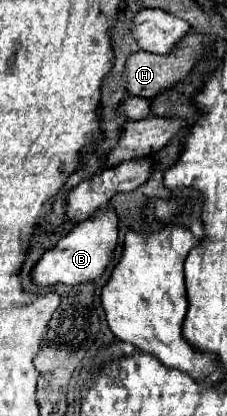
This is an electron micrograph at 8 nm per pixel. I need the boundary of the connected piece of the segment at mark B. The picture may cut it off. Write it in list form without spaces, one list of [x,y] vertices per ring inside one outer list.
[[[98,212],[98,216],[92,216],[80,224],[76,224],[68,236],[58,240],[56,246],[46,250],[40,260],[34,264],[30,276],[32,282],[40,288],[44,286],[54,286],[54,284],[82,284],[88,280],[96,280],[102,276],[106,270],[112,250],[116,248],[116,238],[118,238],[118,222],[112,212]]]

